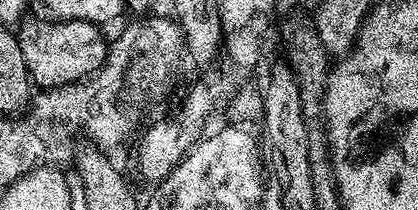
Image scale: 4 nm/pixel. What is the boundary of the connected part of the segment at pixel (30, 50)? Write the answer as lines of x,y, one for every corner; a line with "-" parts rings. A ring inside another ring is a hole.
32,19
21,22
18,38
22,57
26,61
28,78
37,88
51,89
67,83
79,83
94,75
104,64
108,55
109,44
100,36
101,28
85,19
66,19
47,23
44,19
-
20,30
20,31
19,31

